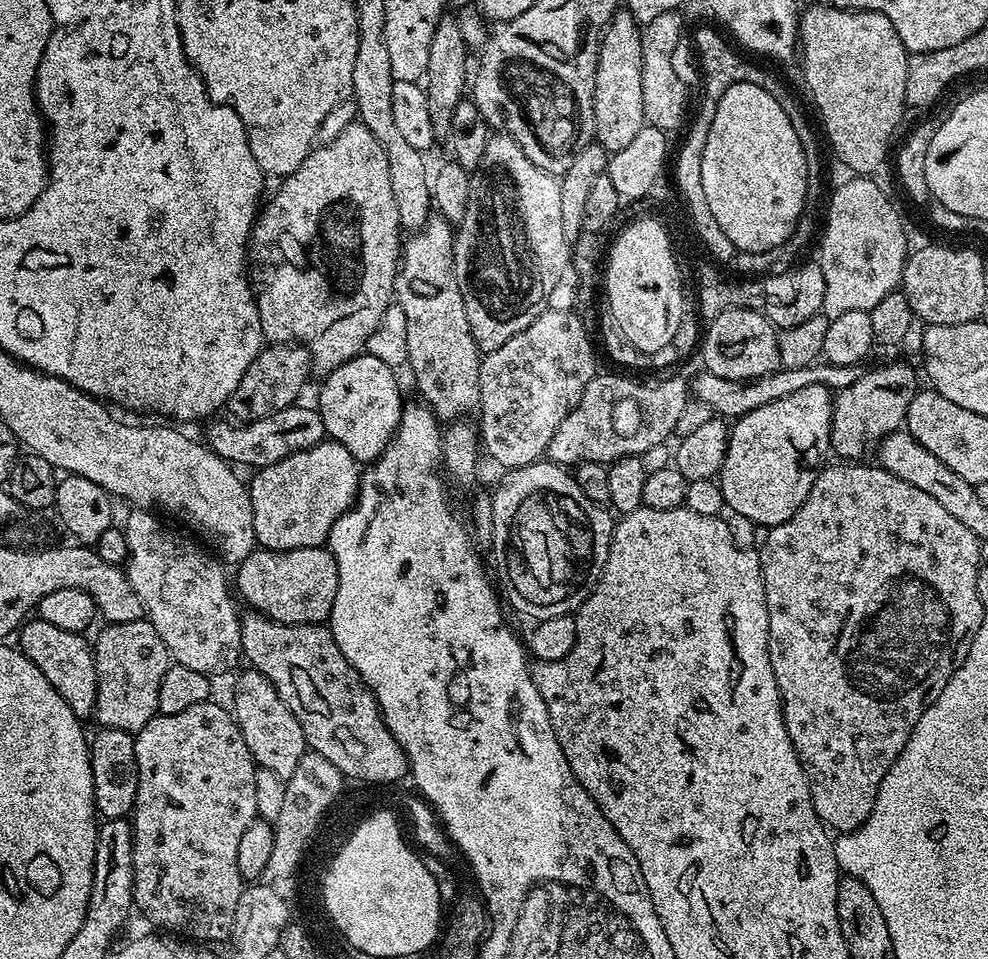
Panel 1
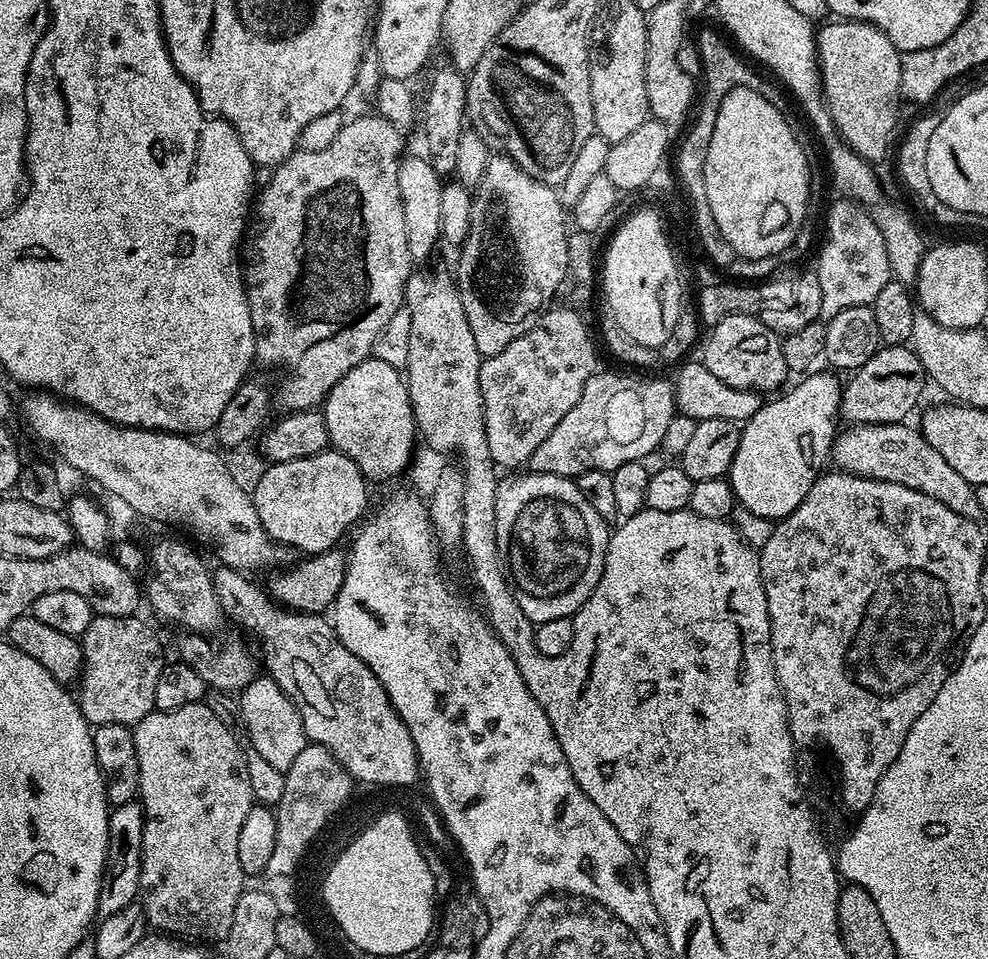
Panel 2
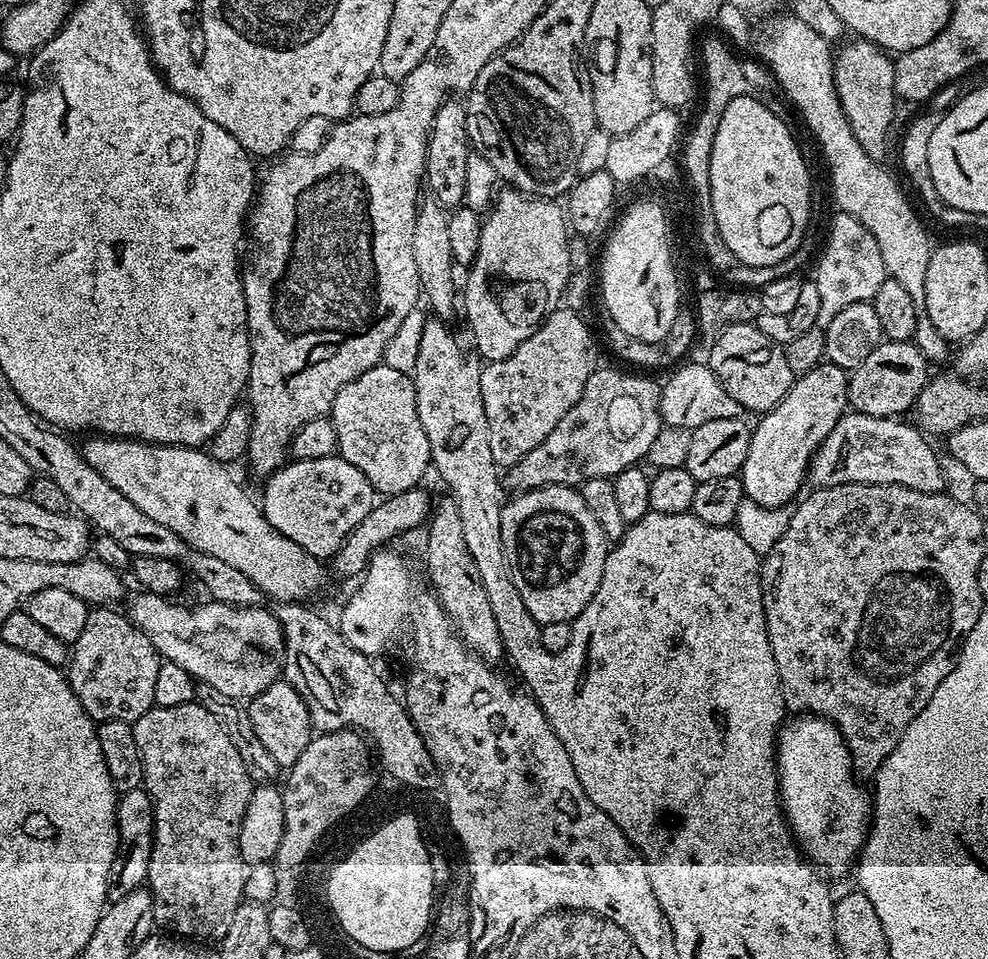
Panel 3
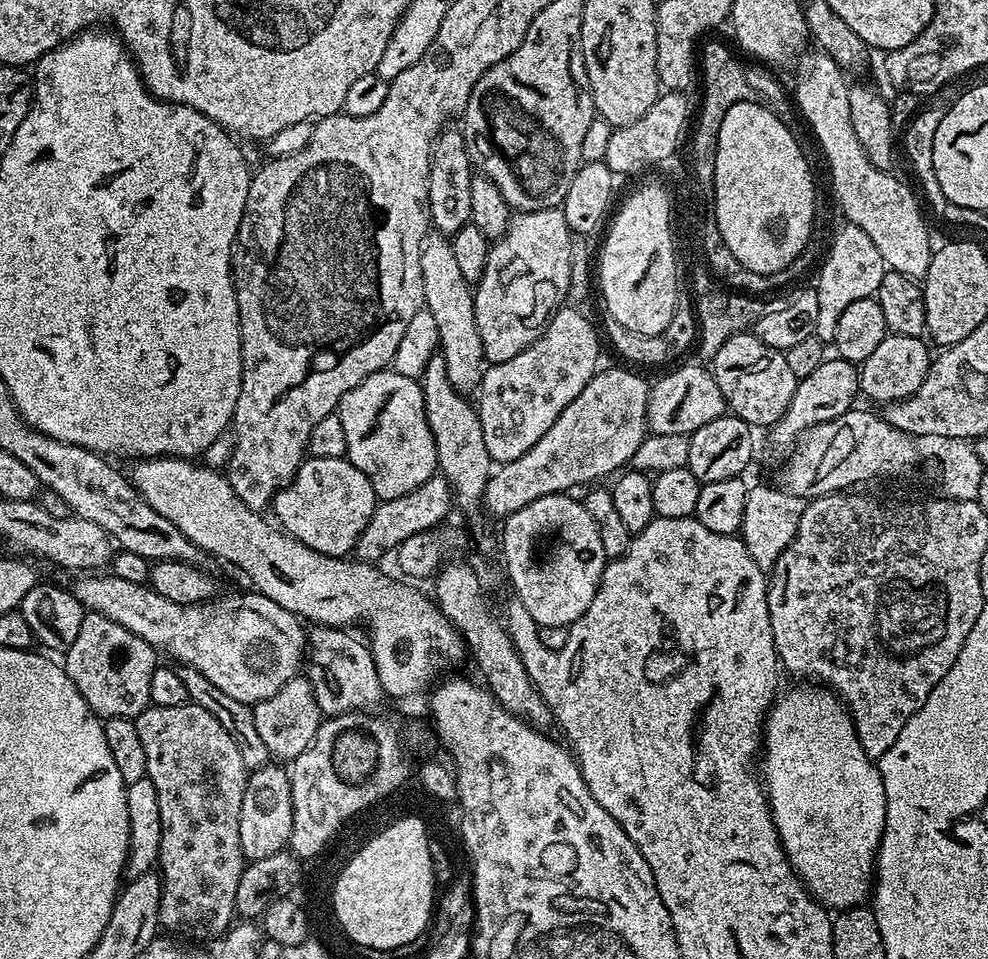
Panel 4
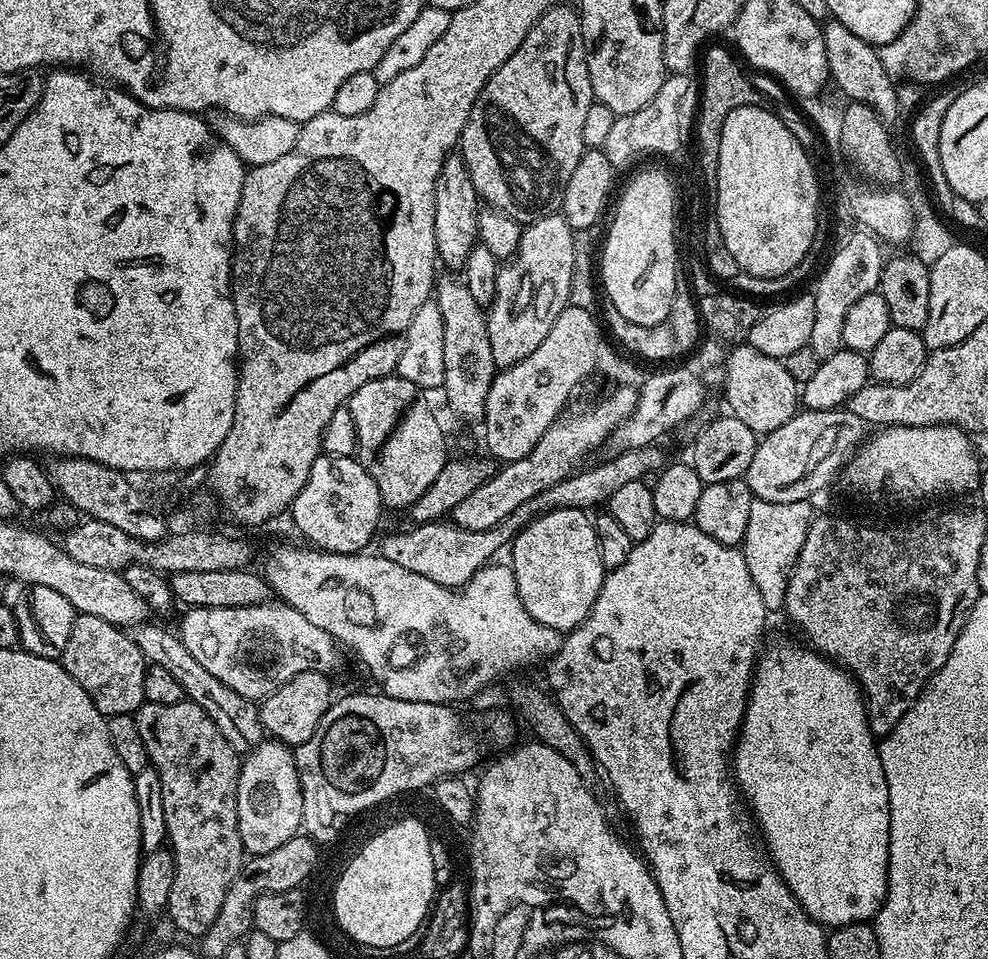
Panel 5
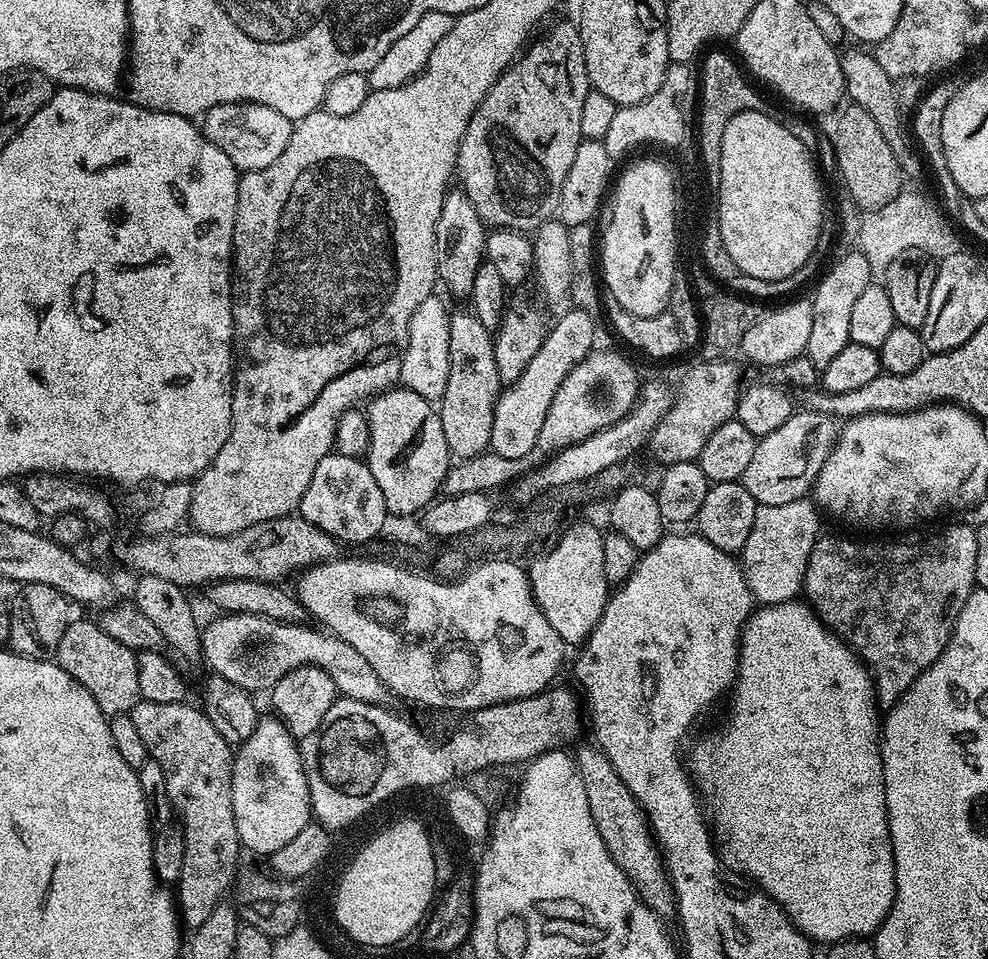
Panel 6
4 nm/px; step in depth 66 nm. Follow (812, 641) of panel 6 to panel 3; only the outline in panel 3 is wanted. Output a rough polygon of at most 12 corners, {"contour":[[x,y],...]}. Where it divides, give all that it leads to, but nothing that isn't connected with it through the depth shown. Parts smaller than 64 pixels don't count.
{"contour":[[815,714],[776,734],[784,819],[825,877],[849,875],[872,804]]}

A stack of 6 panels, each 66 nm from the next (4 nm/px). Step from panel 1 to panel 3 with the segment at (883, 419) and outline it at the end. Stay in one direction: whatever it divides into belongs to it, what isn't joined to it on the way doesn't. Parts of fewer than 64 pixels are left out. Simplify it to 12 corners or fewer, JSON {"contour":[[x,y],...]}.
{"contour":[[884,340],[851,369],[851,411],[903,417],[928,385],[910,340]]}

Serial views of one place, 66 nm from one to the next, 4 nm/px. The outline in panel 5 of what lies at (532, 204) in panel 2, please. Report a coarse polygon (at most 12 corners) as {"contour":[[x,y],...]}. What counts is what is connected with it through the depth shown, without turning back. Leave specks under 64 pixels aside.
{"contour":[[574,229],[521,231],[487,309],[497,369],[526,358],[570,304]]}

